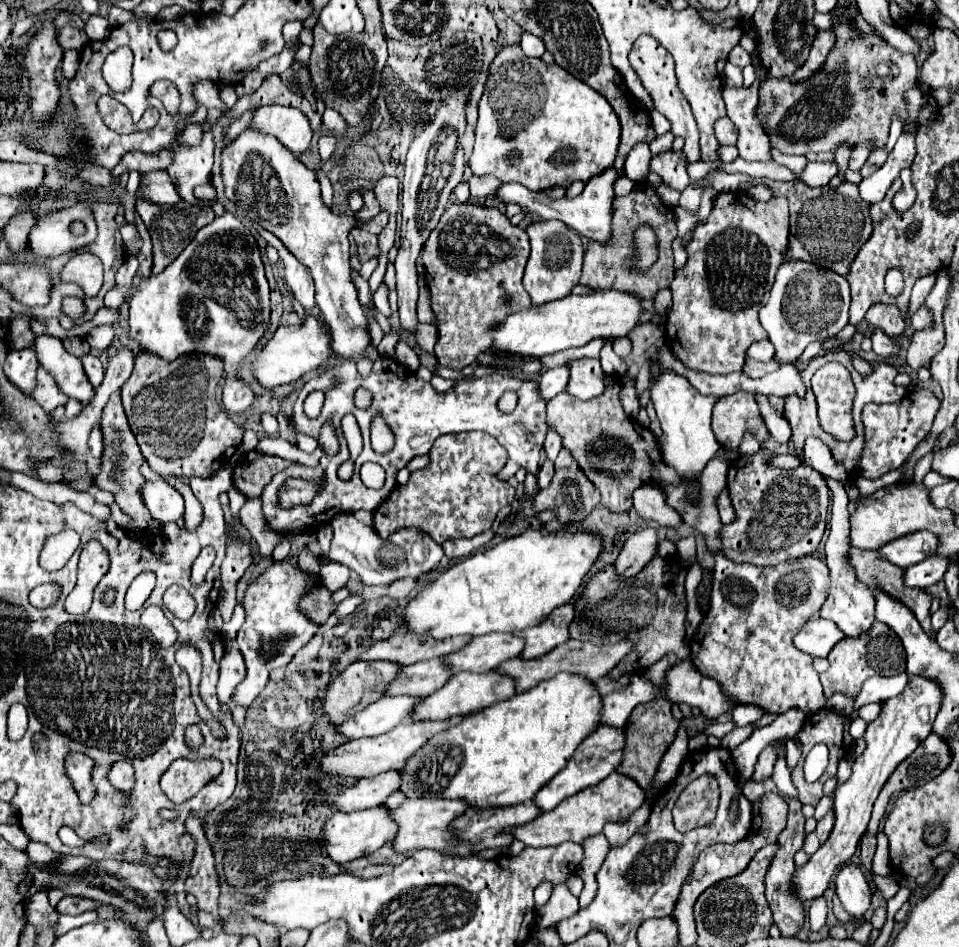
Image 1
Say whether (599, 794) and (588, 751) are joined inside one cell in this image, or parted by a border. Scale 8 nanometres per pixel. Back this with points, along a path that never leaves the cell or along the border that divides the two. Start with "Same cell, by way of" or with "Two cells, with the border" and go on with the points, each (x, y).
Two cells, with the border (541, 812), (552, 811), (565, 798), (583, 791), (586, 787), (597, 785), (608, 775), (616, 772)

